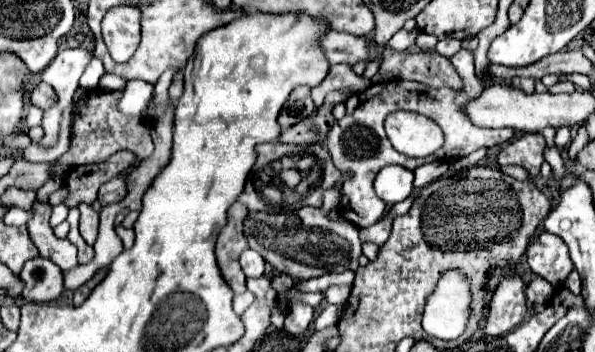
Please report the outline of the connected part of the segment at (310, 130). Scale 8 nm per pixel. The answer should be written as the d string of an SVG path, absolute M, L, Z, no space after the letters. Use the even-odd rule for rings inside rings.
M336 91L328 93L322 109L318 109L314 117L308 117L306 121L300 121L298 125L284 131L280 141L282 143L318 143L318 141L324 143L326 133L330 131L330 125L334 123L332 109L338 103L344 103L344 99L346 99L344 93L336 93Z

